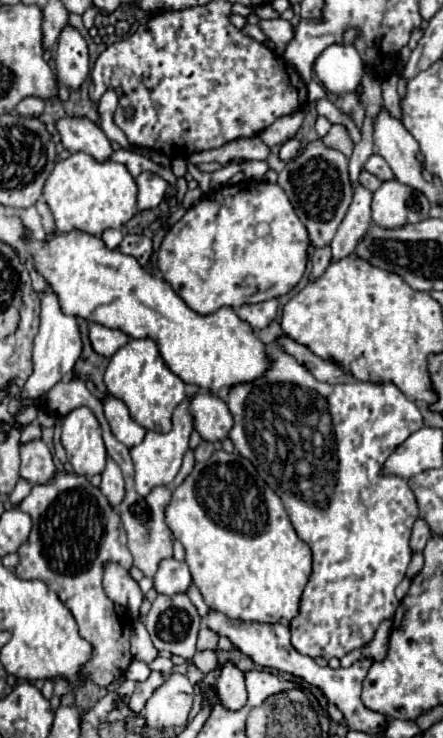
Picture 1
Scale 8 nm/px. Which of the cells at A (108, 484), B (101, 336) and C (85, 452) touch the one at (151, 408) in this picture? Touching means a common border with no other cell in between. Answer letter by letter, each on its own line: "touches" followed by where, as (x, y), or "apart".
A: apart
B: touches (120, 347)
C: apart

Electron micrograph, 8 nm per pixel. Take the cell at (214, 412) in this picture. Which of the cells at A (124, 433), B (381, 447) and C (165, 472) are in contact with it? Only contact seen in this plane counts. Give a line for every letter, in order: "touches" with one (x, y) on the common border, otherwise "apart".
A: apart
B: touches (232, 418)
C: touches (192, 411)

